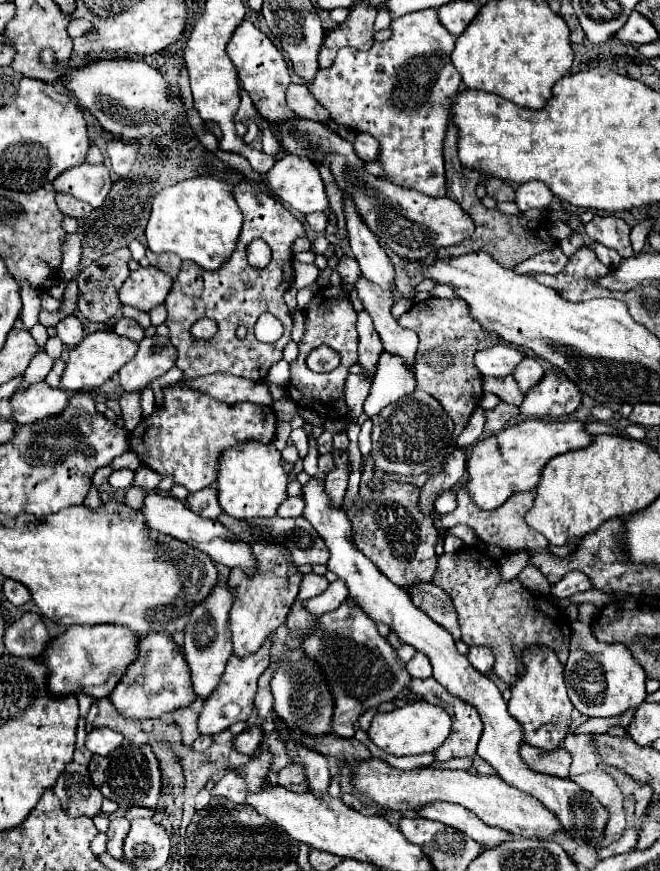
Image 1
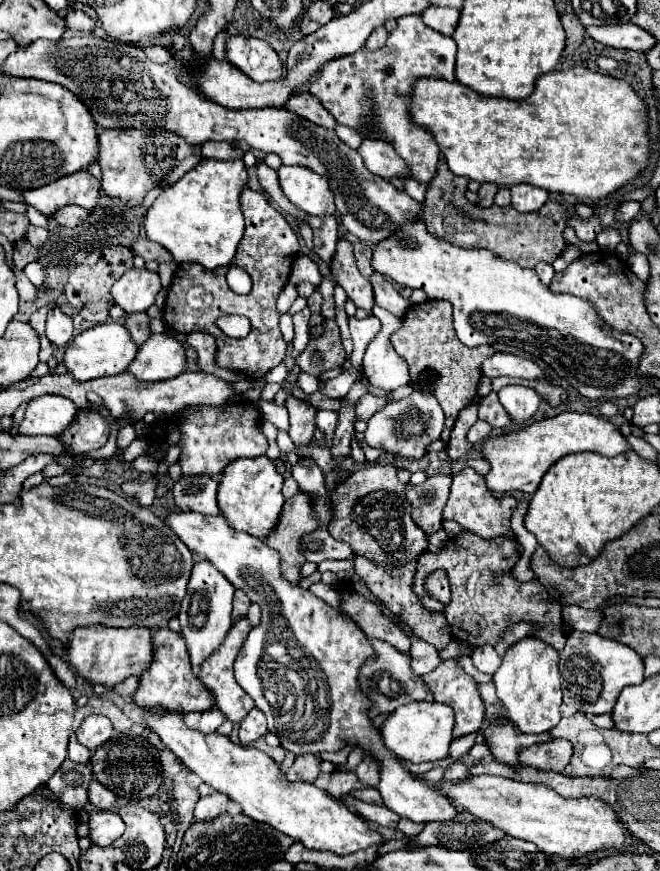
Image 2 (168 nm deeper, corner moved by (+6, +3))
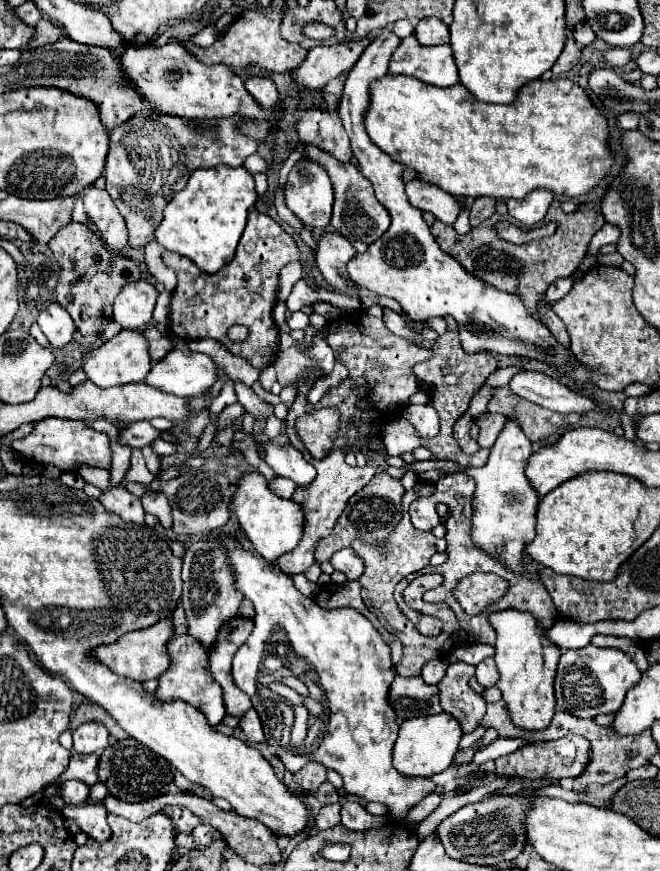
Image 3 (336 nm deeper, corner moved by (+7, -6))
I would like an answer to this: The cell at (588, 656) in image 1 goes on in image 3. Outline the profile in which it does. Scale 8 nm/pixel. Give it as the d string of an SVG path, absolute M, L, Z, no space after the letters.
M586 645L582 649L568 649L562 653L556 671L556 703L562 711L574 717L596 717L604 713L614 713L622 707L626 691L640 681L642 673L620 649L600 649Z

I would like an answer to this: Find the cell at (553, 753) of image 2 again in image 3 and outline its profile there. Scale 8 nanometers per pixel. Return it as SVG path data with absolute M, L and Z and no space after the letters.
M570 735L570 737L550 741L550 743L548 741L528 743L510 755L498 757L494 763L496 763L496 773L506 775L506 777L562 779L562 777L578 777L582 773L586 761L590 761L590 741L586 741L580 735Z

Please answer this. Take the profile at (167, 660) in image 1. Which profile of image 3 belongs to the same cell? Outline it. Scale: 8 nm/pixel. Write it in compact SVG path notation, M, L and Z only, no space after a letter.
M176 635L168 641L168 653L170 653L170 669L160 675L160 685L156 689L156 697L160 701L170 701L170 699L184 699L192 707L204 713L206 721L216 727L226 711L224 711L224 701L222 701L222 689L220 685L210 677L208 671L208 651L200 641L194 641L190 635Z

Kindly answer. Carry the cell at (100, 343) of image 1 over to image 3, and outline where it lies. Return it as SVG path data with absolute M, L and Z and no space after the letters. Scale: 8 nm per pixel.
M122 329L118 335L114 335L104 345L100 345L98 349L92 349L86 355L82 367L88 375L88 379L92 383L96 383L98 387L114 387L114 385L144 381L146 375L152 369L152 359L150 359L150 353L148 353L148 341L140 331Z

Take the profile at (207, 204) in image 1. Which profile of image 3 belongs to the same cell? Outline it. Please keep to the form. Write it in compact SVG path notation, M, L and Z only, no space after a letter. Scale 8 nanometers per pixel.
M242 165L196 169L190 175L188 185L166 205L164 219L156 229L156 241L168 251L192 259L202 271L216 273L234 257L248 213L254 209L256 201L258 193L254 191L254 177Z

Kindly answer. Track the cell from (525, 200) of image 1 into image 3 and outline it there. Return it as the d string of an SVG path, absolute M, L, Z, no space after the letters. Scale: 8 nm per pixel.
M536 189L534 193L528 193L524 199L508 199L508 213L522 225L532 227L540 223L552 203L552 193L546 193L546 189Z

